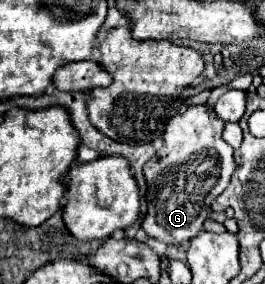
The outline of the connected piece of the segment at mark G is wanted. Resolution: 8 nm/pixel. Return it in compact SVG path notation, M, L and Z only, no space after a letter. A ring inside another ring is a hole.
M206 104L190 106L184 114L168 120L168 128L164 130L166 144L144 166L148 214L142 228L150 238L168 246L182 246L202 230L212 200L226 190L234 172L234 150L222 138L222 128L224 122Z

